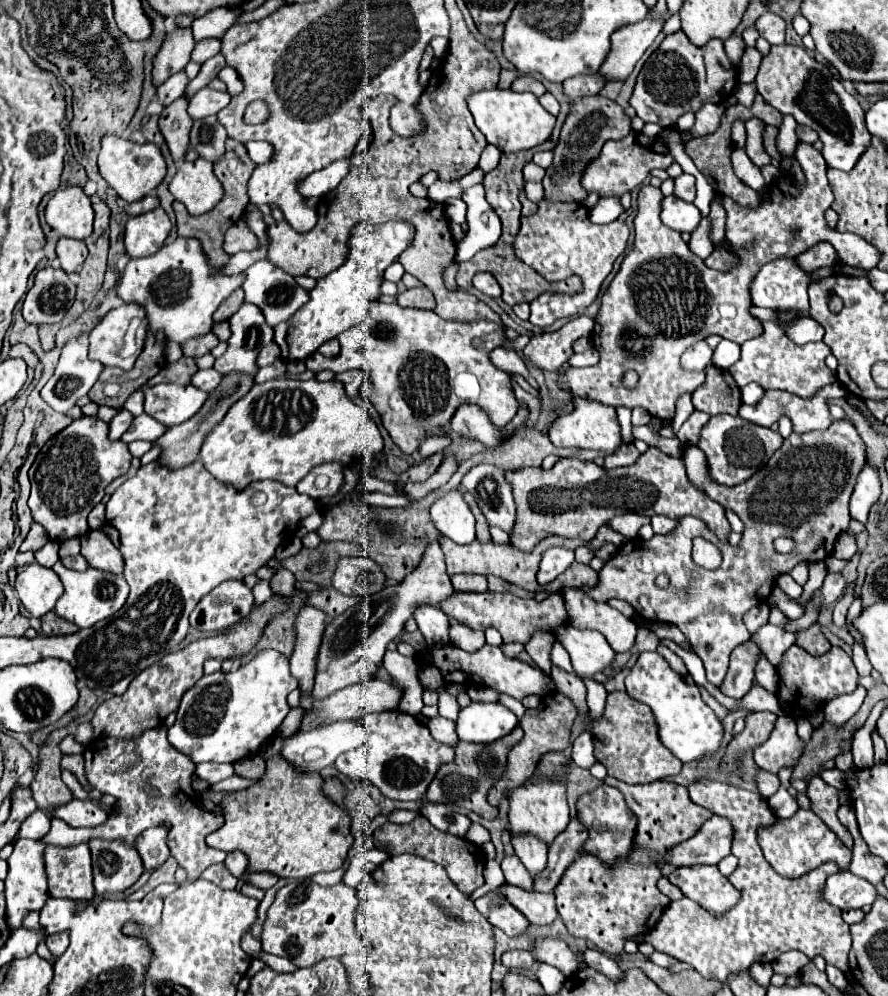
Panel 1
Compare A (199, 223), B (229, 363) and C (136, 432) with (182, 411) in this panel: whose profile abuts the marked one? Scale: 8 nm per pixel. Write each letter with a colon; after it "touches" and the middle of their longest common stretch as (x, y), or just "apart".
A: apart
B: apart
C: touches (154, 419)

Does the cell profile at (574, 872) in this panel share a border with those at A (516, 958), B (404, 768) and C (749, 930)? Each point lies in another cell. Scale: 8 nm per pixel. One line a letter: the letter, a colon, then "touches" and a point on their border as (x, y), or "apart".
A: apart
B: apart
C: touches (659, 918)

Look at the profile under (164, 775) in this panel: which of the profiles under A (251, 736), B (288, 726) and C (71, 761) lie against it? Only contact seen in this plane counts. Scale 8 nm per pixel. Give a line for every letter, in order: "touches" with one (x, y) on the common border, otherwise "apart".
A: touches (178, 749)
B: apart
C: touches (84, 772)

